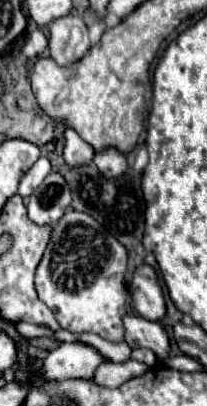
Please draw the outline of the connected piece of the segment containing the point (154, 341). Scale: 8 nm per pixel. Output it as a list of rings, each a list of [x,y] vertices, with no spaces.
[[[128,313],[124,315],[124,329],[126,329],[126,343],[134,347],[146,347],[156,353],[158,359],[166,359],[170,351],[170,341],[166,331],[158,321],[148,321],[140,315]]]

